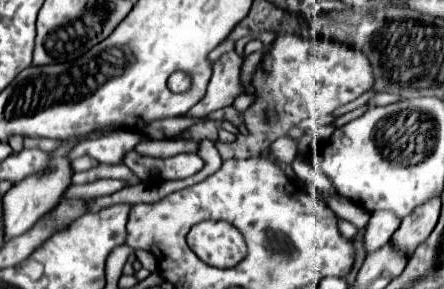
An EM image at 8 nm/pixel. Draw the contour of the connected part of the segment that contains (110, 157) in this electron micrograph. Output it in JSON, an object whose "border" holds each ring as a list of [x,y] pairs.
{"border":[[[115,130],[109,136],[79,143],[68,157],[71,162],[81,156],[91,156],[101,164],[121,164],[125,154],[134,149],[140,138],[140,134],[134,130]]]}

